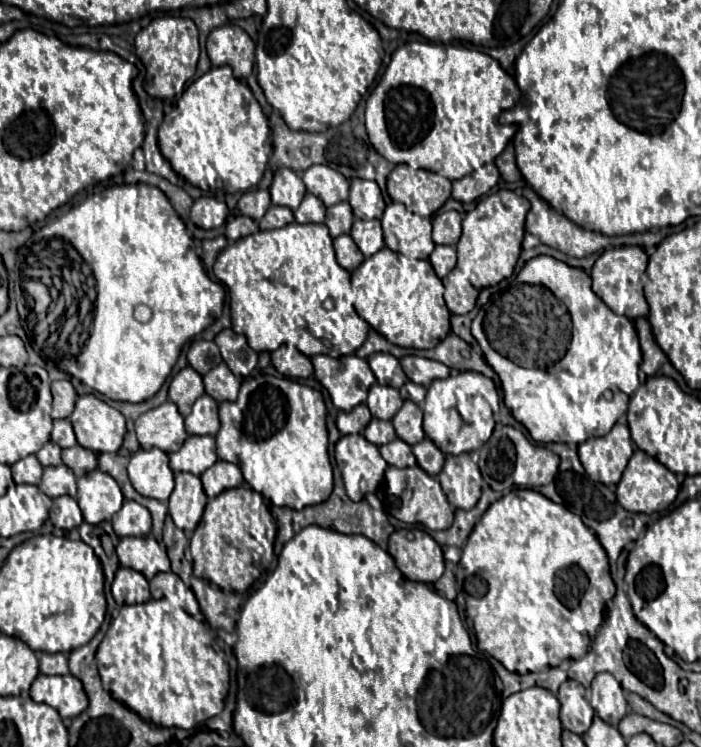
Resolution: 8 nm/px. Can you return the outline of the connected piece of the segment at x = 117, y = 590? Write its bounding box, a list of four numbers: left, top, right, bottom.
[111,568,151,604]

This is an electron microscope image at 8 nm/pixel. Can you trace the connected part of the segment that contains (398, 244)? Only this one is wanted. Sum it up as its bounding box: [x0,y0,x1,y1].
[381,202,435,258]

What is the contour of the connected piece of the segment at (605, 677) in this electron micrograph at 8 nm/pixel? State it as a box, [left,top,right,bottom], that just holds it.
[589,672,627,726]

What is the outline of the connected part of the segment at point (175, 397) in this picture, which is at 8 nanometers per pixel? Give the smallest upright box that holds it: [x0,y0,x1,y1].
[169,368,203,416]

